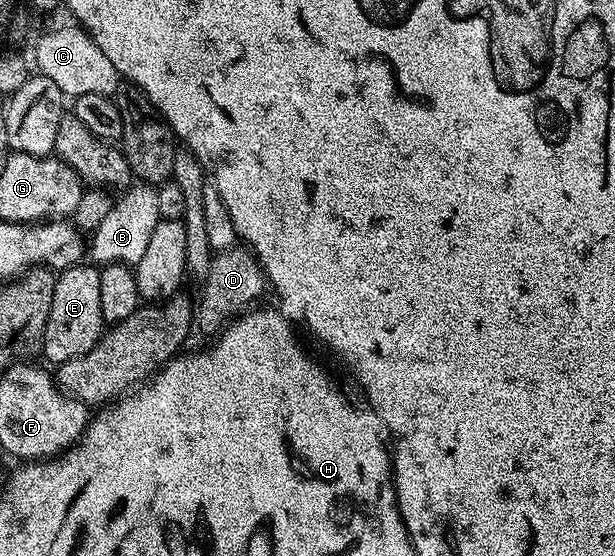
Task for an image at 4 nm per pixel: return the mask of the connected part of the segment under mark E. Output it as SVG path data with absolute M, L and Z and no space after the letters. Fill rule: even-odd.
M88 263L74 264L72 268L60 269L57 281L55 282L55 294L51 294L51 310L45 323L45 334L41 337L39 344L45 347L45 356L53 366L67 362L71 358L79 358L87 354L97 345L97 341L103 335L103 321L101 319L101 307L99 306L99 278L100 271Z

